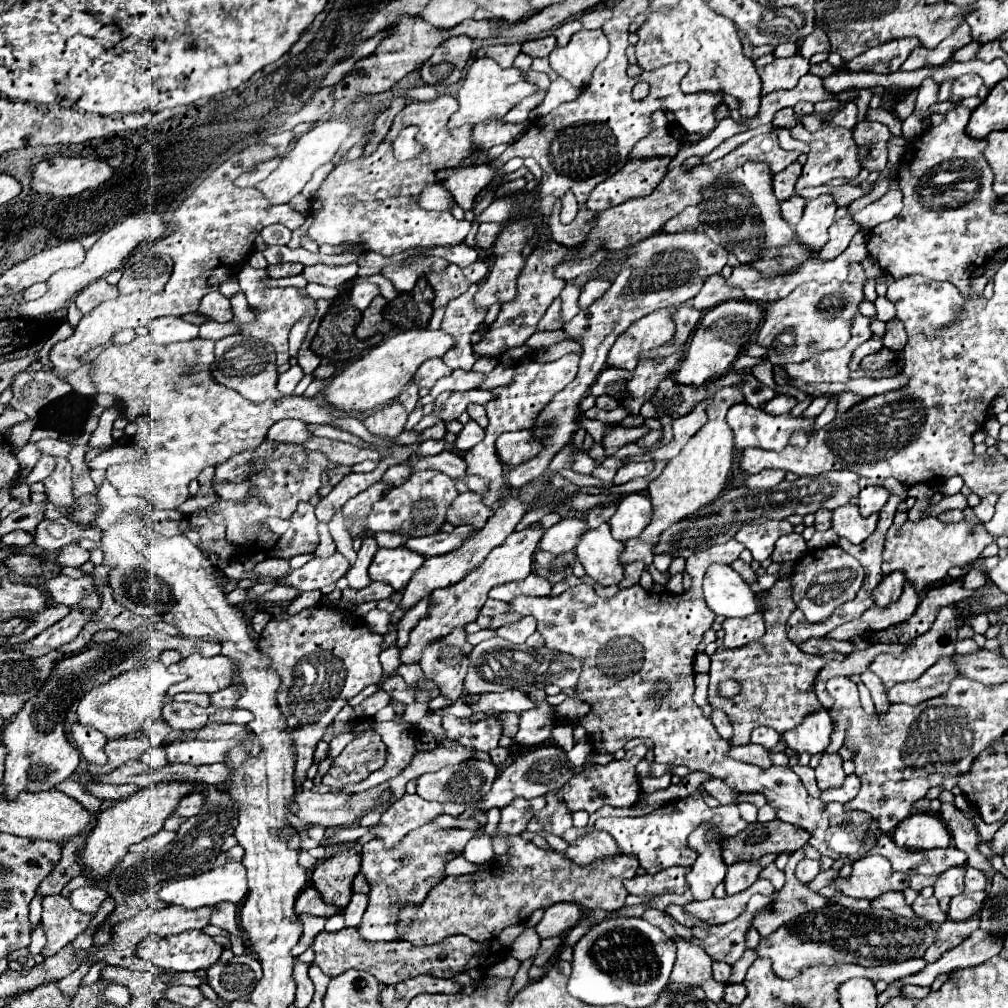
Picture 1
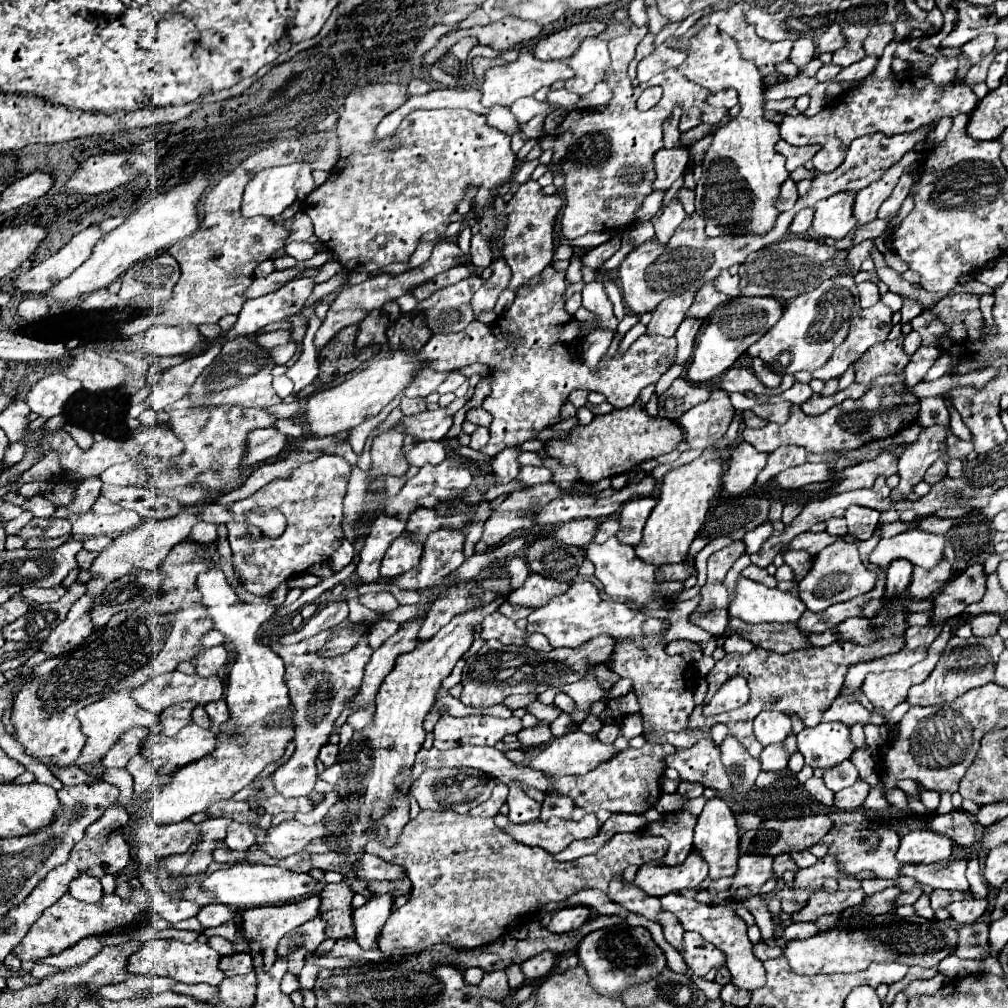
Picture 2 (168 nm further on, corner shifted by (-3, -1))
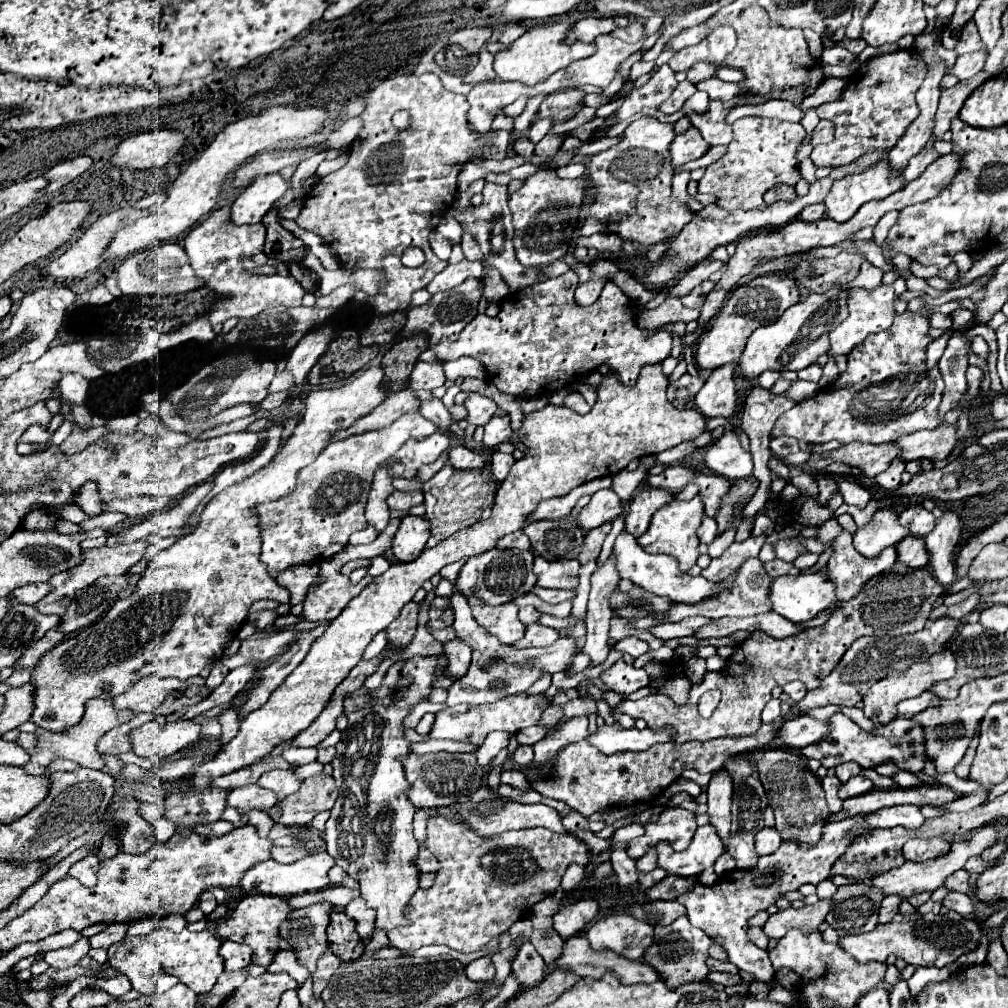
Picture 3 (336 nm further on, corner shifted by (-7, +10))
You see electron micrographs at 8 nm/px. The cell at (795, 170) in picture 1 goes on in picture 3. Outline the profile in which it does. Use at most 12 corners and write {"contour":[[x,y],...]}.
{"contour":[[778,184],[766,192],[766,204],[792,200],[794,186]]}

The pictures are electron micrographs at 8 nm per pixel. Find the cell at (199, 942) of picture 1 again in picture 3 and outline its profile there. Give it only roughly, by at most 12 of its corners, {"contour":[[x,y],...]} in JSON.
{"contour":[[156,928],[108,948],[108,964],[154,996],[154,974],[196,994],[224,972],[220,940]]}

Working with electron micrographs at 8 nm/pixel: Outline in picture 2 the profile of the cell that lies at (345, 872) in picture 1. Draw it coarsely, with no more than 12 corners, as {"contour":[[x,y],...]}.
{"contour":[[348,883],[324,885],[320,917],[326,937],[354,937]]}

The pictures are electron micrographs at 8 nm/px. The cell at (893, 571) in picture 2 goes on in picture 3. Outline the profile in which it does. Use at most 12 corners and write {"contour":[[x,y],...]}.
{"contour":[[920,536],[904,538],[898,562],[908,568],[924,568],[928,552]]}

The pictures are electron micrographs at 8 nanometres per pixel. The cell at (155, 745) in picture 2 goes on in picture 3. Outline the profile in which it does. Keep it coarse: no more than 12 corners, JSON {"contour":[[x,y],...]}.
{"contour":[[194,720],[132,730],[132,752],[152,762],[200,740]]}

